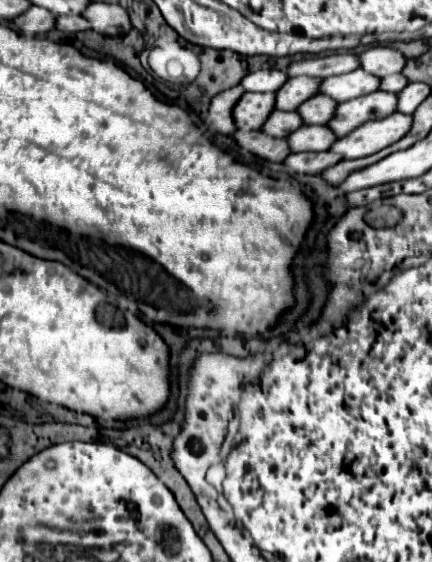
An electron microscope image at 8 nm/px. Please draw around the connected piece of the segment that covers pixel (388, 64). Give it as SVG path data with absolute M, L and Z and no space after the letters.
M372 46L372 48L364 50L362 54L358 54L358 60L360 60L362 70L366 70L378 78L400 72L406 64L406 58L398 50L388 48L388 46Z

